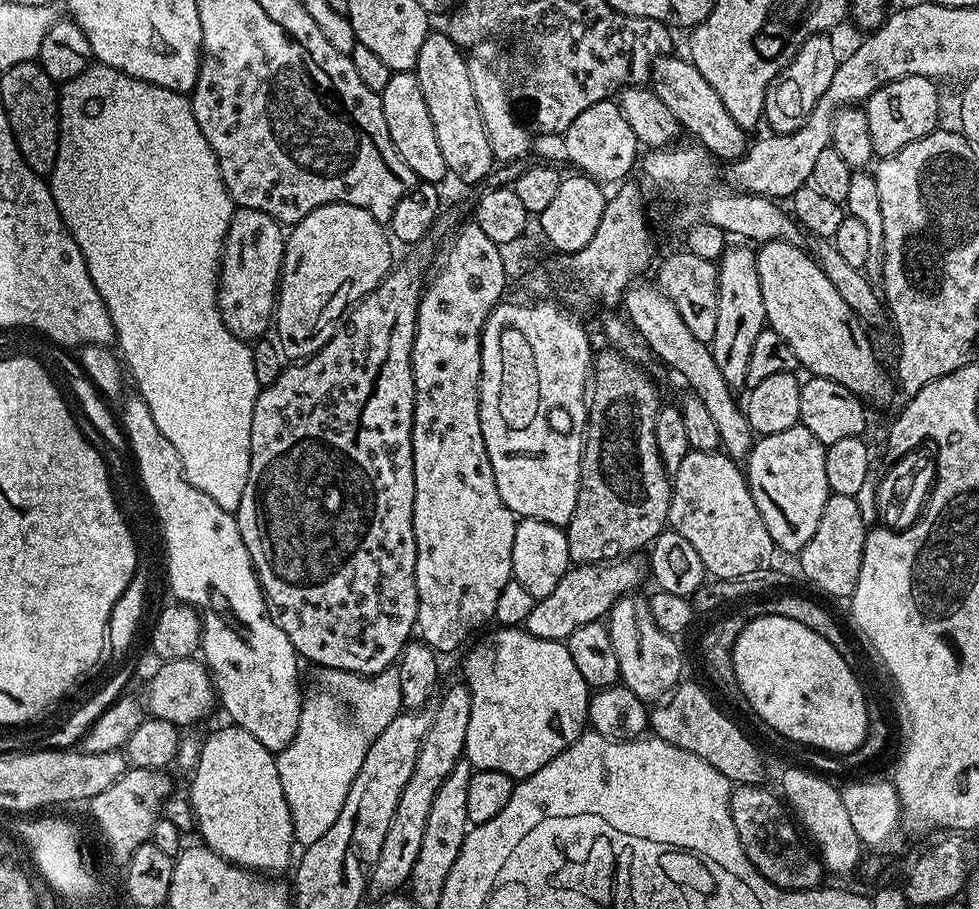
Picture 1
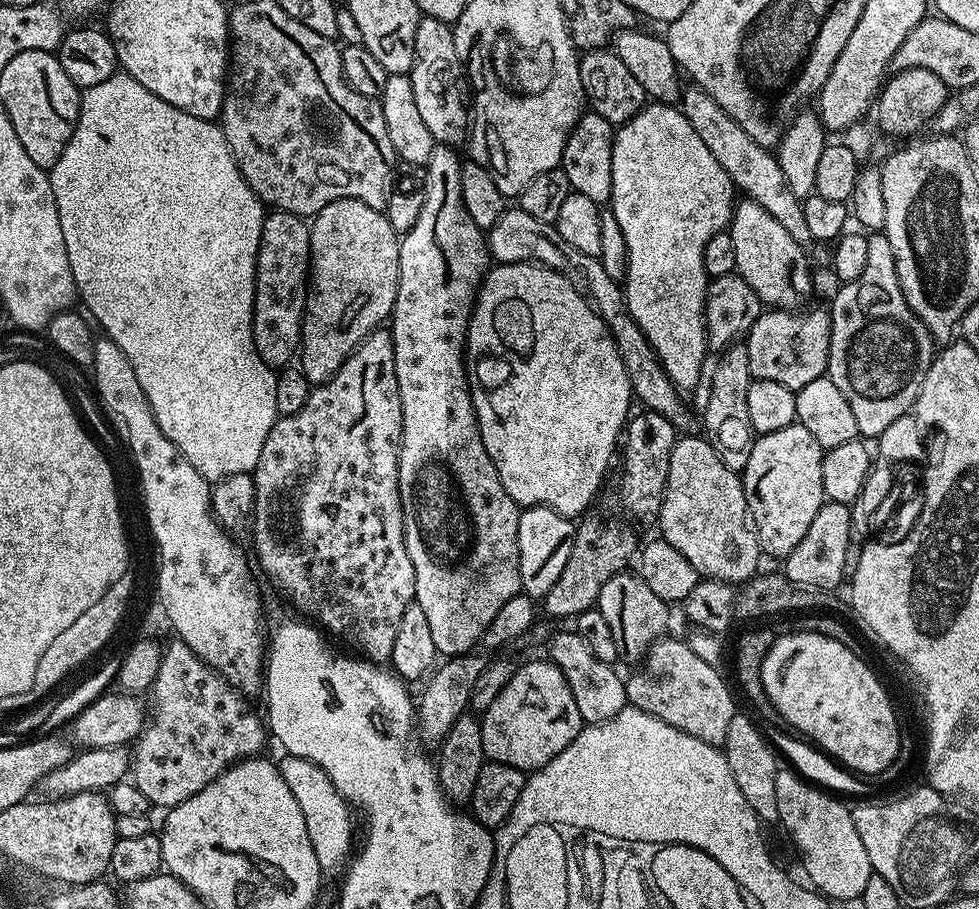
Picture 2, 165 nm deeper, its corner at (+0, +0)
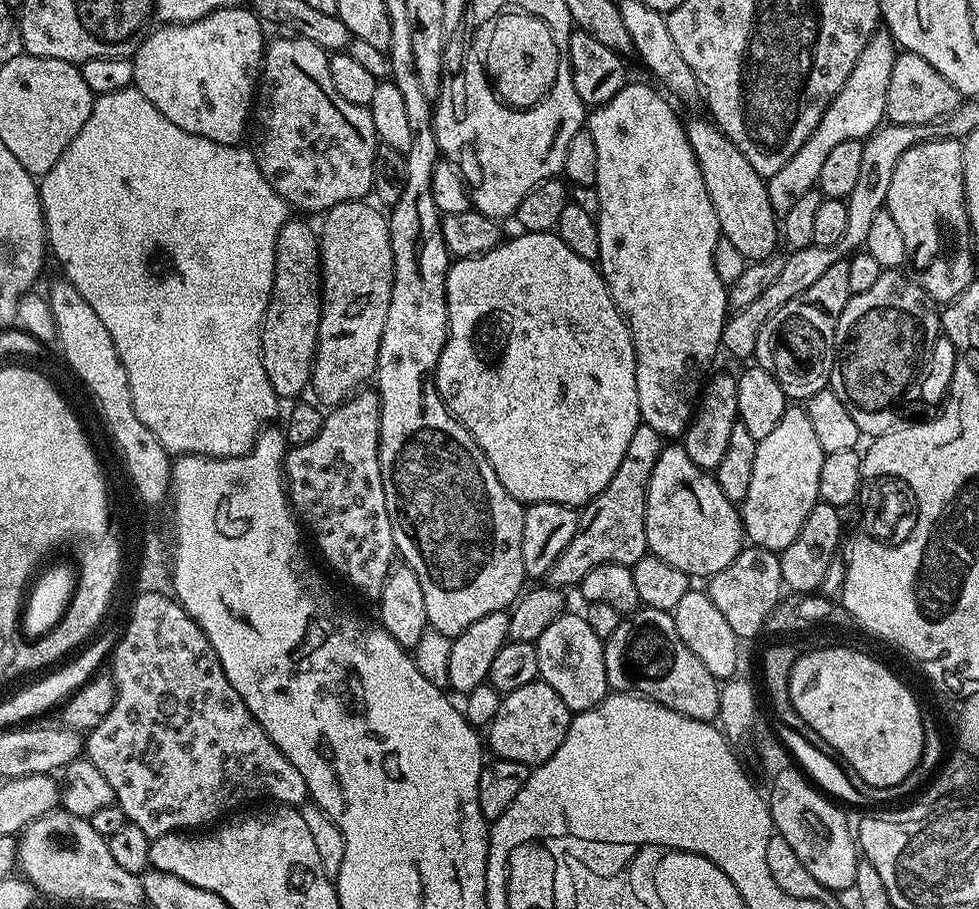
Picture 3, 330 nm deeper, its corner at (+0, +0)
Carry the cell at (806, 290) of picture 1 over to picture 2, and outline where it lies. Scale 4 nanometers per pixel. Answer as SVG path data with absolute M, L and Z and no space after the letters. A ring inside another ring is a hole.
M747 198L732 209L730 231L734 238L736 272L758 294L760 301L780 310L803 305L800 303L812 292L812 272L804 257L805 245L794 242L773 216L766 214L758 202Z

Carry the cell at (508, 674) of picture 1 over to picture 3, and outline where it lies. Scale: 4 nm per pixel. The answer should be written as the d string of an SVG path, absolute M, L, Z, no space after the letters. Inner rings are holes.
M537 678L526 686L507 693L486 728L486 744L493 757L510 762L522 762L529 766L544 764L562 746L574 713L554 694L552 687Z

